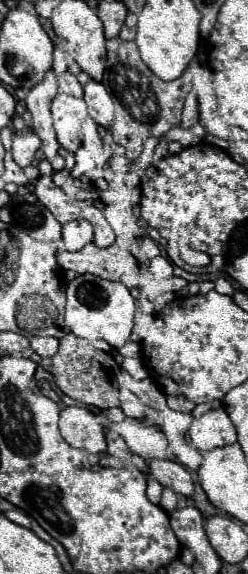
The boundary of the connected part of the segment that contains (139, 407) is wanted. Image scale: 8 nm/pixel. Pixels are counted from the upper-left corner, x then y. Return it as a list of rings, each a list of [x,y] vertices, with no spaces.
[[[127,390],[121,392],[121,410],[123,410],[123,414],[125,414],[127,418],[141,420],[141,418],[145,416],[143,408],[145,408],[145,406],[141,404],[141,400],[139,400],[137,396],[133,396],[133,394],[127,392]]]

